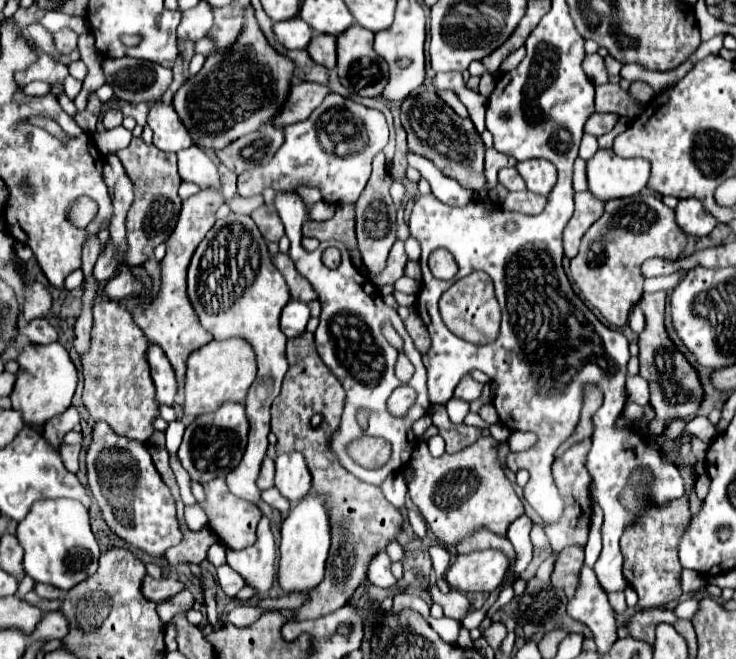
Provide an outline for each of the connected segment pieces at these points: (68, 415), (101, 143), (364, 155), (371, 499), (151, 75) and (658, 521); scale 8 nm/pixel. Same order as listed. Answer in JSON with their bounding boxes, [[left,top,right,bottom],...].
[[43,406,79,450],[93,126,132,156],[237,94,389,206],[271,332,403,620],[103,58,173,102],[621,463,696,608]]

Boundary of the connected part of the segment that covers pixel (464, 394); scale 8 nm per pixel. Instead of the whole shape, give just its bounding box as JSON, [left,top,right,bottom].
[453,374,483,402]

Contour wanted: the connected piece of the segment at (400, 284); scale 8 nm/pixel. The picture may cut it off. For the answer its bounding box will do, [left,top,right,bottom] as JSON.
[395,276,419,294]

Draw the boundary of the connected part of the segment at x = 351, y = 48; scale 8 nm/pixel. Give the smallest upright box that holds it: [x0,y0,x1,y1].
[337,24,389,98]

